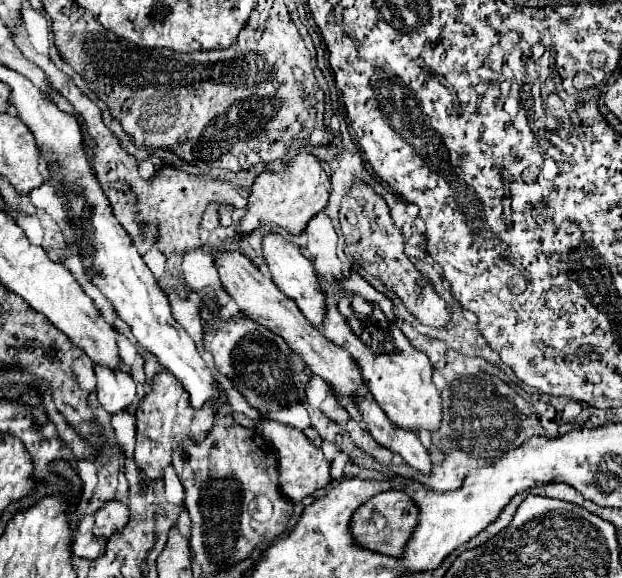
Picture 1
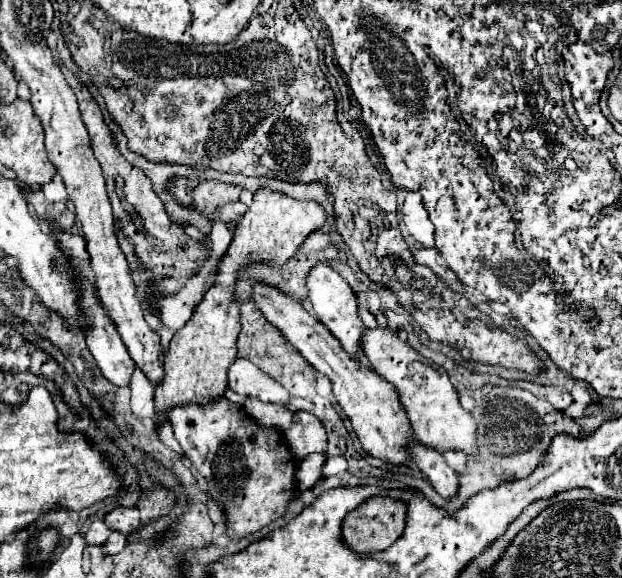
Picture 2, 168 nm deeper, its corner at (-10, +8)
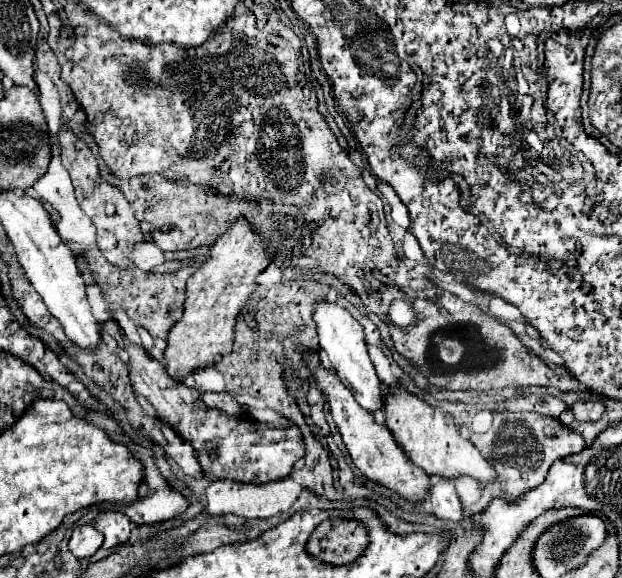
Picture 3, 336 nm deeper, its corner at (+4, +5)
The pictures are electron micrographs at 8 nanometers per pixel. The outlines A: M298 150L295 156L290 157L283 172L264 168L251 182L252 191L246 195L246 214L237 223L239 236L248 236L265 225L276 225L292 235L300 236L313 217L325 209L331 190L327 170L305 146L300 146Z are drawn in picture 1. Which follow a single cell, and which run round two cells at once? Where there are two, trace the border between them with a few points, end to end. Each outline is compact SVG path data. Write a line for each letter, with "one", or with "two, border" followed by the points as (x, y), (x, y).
A: one

